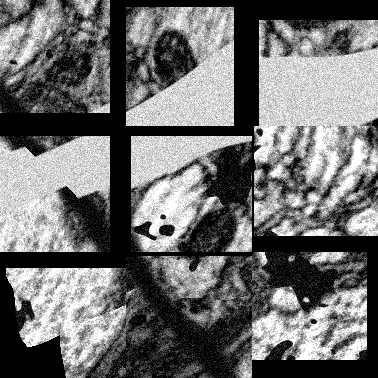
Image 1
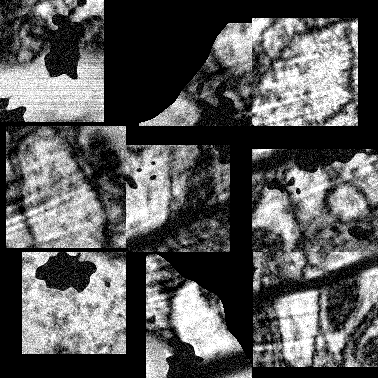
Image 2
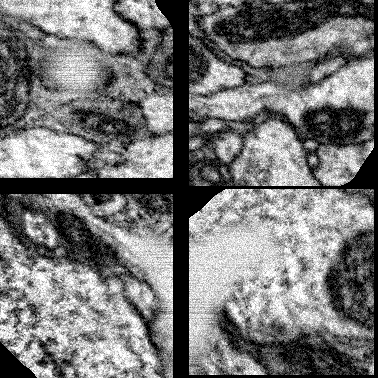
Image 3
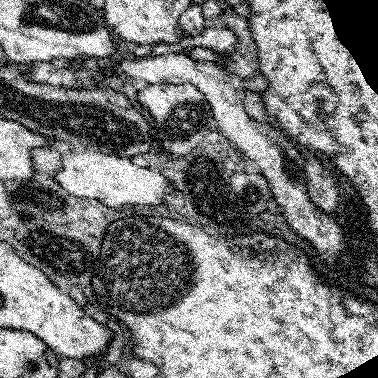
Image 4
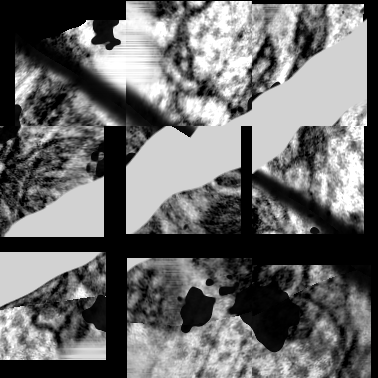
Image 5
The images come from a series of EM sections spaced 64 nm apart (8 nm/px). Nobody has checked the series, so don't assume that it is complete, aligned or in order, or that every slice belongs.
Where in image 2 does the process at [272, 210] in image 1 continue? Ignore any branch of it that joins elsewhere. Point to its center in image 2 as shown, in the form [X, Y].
[350, 288]

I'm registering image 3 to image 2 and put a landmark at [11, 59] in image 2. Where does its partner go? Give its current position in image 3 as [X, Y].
[271, 366]

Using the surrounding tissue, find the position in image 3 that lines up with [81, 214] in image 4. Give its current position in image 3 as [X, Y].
[69, 117]

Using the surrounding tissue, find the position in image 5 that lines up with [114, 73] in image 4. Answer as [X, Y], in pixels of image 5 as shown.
[160, 88]

